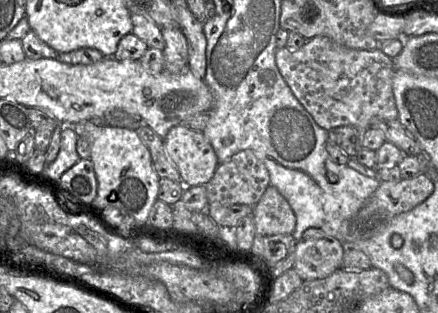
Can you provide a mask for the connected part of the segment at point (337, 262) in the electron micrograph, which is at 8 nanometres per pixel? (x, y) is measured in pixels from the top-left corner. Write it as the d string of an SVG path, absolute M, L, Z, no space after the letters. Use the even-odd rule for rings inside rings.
M309 228L294 245L293 269L303 281L325 278L341 268L345 249L323 230Z

